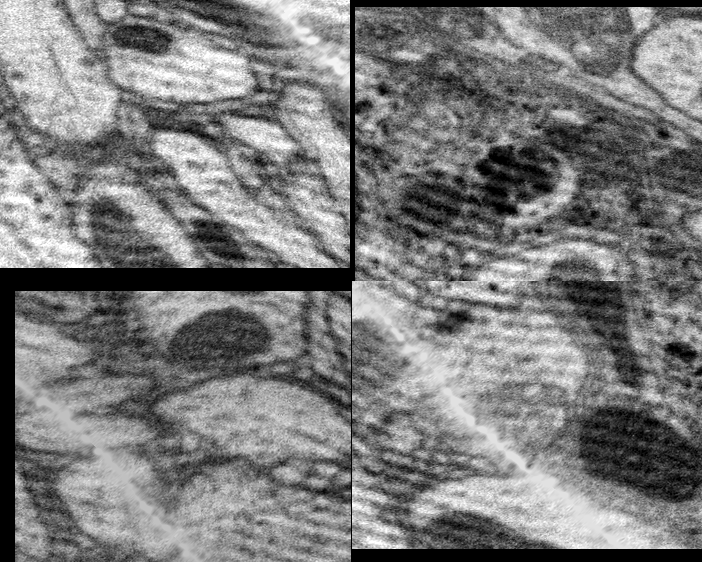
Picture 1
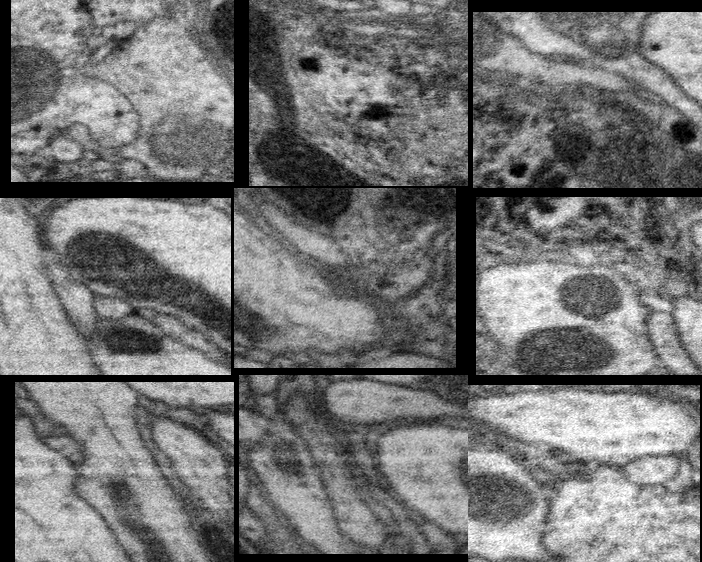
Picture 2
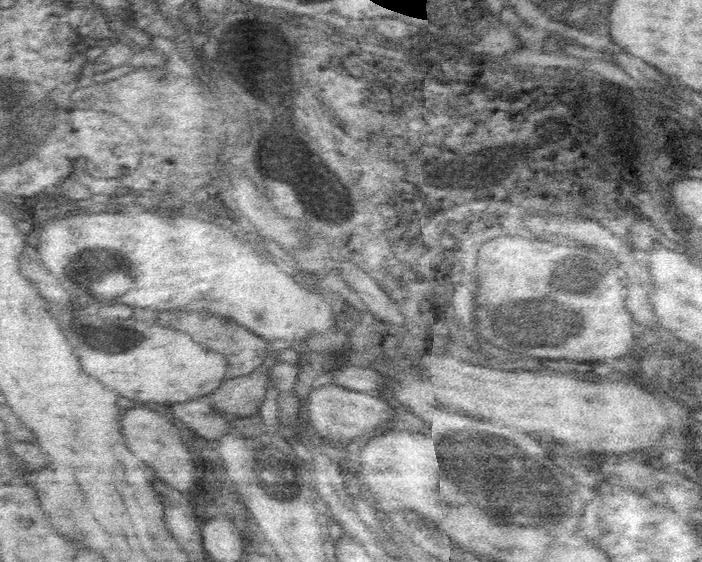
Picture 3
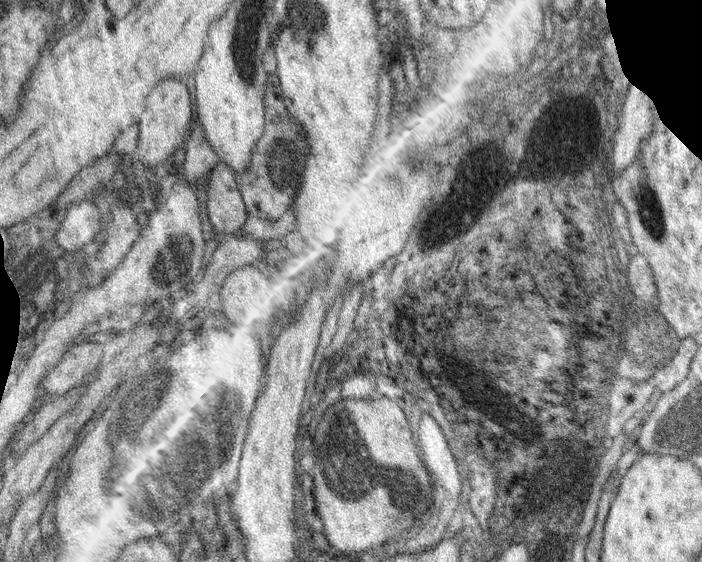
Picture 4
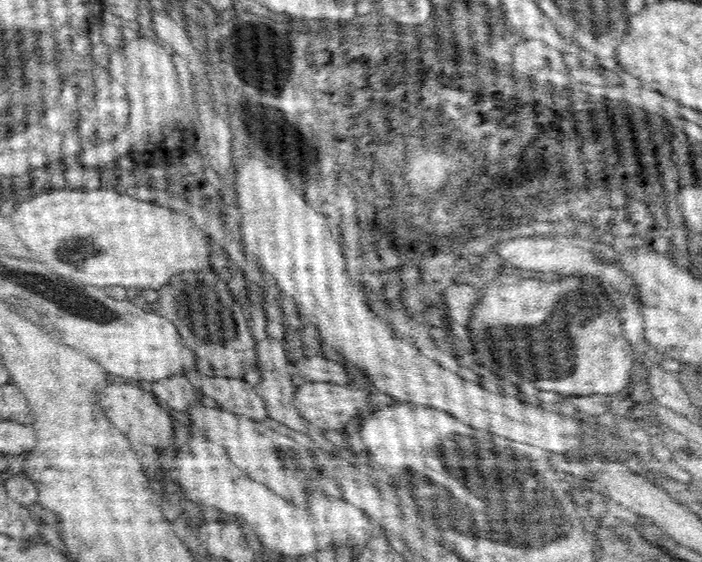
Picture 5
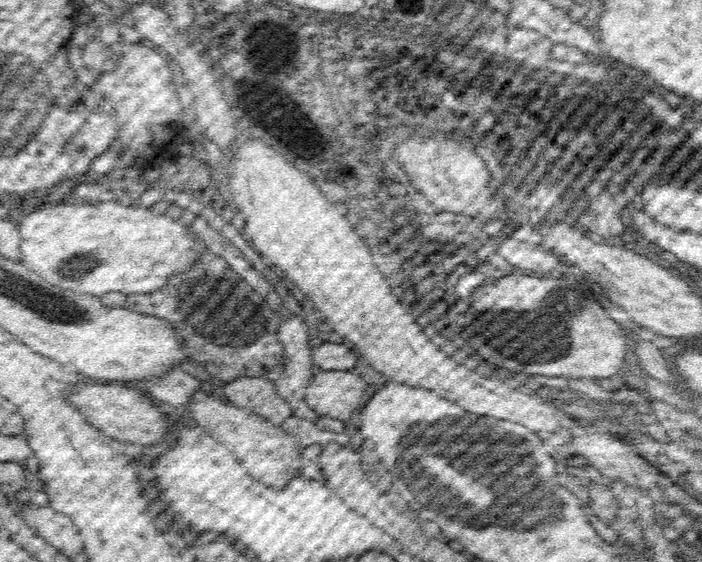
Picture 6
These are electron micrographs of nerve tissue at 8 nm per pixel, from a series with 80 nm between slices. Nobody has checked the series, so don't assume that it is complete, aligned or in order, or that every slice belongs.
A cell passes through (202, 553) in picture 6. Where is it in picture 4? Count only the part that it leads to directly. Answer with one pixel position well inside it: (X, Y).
(81, 223)

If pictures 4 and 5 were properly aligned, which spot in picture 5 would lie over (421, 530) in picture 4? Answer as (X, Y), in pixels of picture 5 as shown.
(629, 301)

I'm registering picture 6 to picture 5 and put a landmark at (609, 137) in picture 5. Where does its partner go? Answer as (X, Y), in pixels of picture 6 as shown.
(592, 131)

